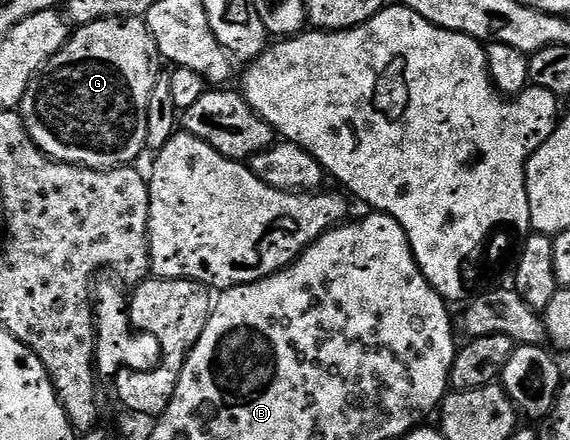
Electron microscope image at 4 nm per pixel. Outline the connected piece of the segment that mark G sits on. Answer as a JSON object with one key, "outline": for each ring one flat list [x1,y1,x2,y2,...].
{"outline":[[108,18,107,20,92,22,86,26,78,26,70,33,69,41,65,43,65,47,49,61,43,73,34,78,33,83,27,88,19,107,21,119,25,122,25,127,33,143,55,162,66,162,69,166,86,166,89,170,115,170,118,166,136,163,136,158,140,154,146,153,147,104,151,104,151,92,155,92,157,87,159,81,157,69,160,66,163,66,163,59,157,50,151,32,141,18]]}

